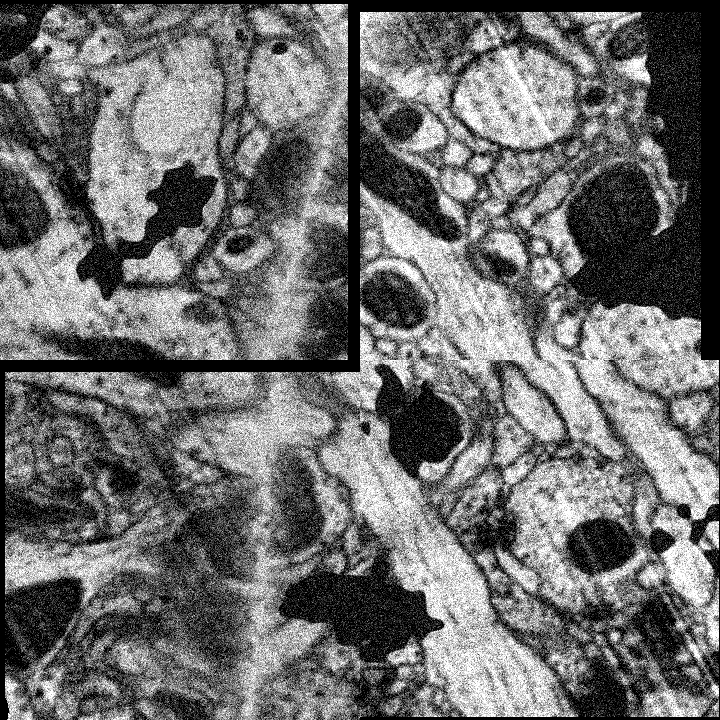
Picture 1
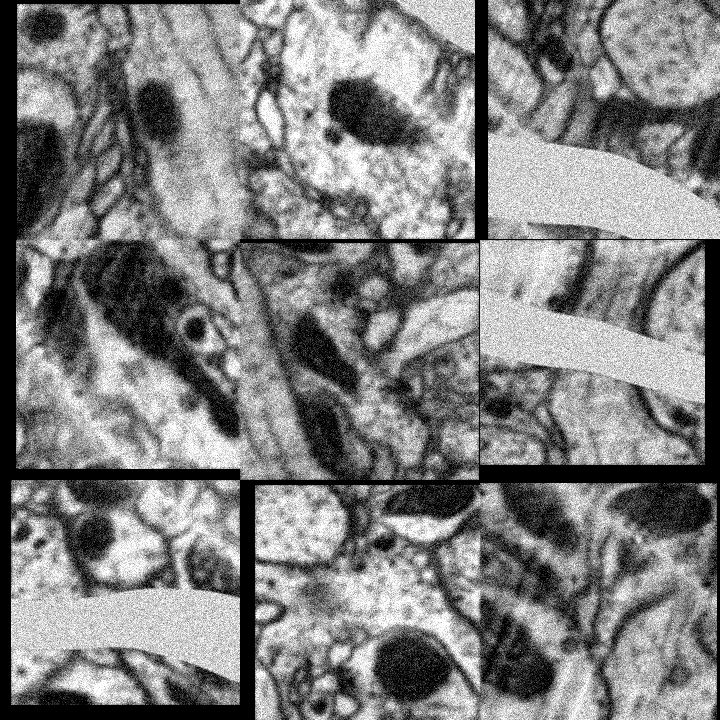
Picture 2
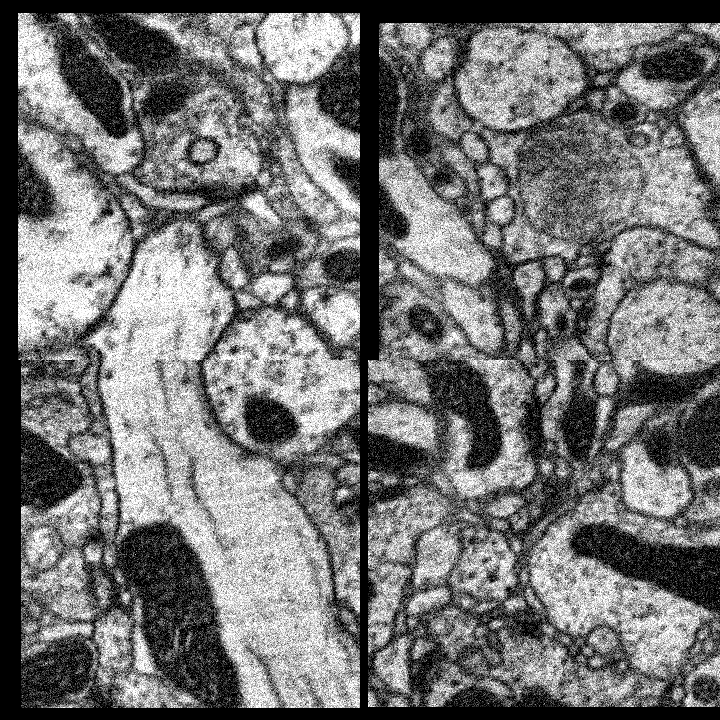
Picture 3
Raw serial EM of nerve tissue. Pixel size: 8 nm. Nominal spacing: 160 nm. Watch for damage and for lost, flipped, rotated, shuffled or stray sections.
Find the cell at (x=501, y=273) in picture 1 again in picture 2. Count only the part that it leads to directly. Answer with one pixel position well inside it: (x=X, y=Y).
(x=317, y=709)

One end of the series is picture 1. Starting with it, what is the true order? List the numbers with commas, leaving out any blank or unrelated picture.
1, 2, 3

